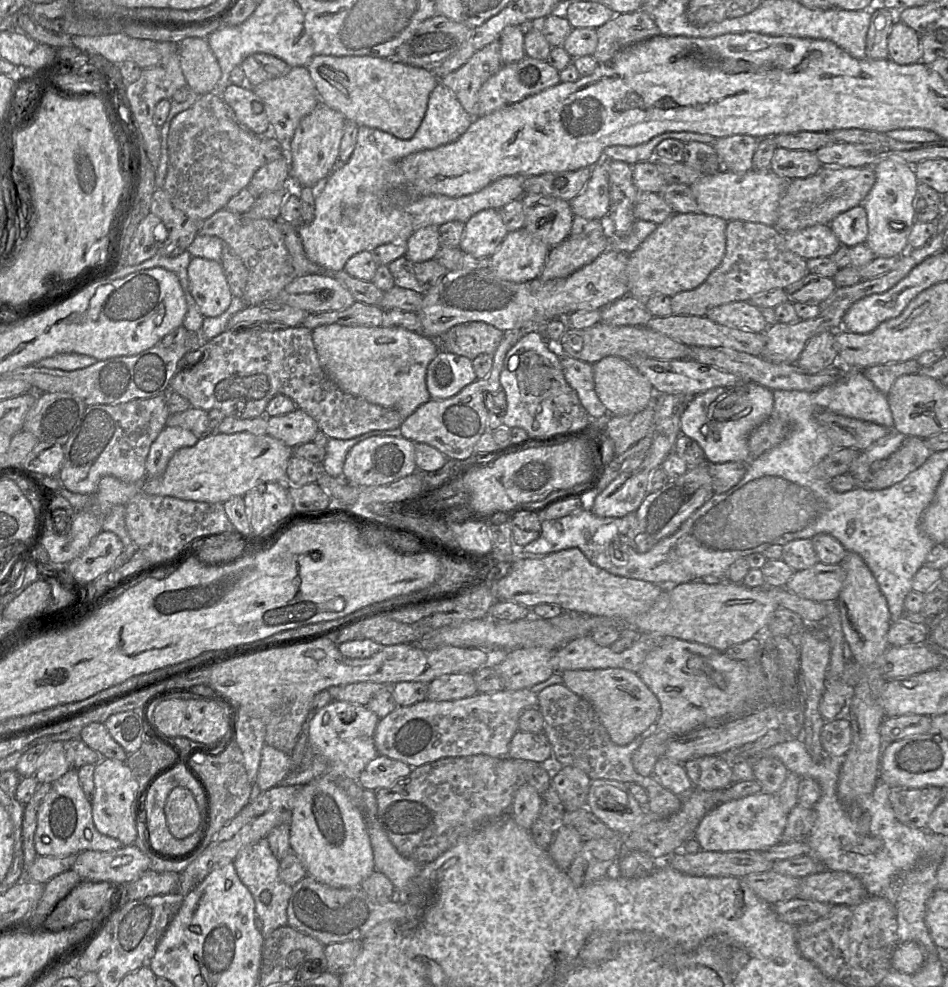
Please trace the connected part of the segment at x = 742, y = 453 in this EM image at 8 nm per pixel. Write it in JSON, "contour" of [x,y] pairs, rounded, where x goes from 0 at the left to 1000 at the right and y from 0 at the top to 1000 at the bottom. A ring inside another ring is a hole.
{"contour":[[[785,386],[772,393],[751,393],[727,403],[717,422],[717,438],[735,448],[748,469],[789,470],[789,443],[799,432],[813,421],[815,408],[815,396],[793,386]]]}

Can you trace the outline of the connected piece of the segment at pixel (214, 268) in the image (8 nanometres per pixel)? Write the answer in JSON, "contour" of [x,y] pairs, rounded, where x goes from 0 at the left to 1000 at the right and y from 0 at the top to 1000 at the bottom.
{"contour":[[[203,260],[198,283],[201,299],[215,321],[230,321],[242,312],[246,299],[232,265]]]}

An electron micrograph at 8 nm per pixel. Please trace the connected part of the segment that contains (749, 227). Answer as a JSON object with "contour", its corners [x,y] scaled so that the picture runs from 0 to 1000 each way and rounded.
{"contour":[[[783,223],[769,224],[766,230],[766,255],[759,268],[735,292],[708,301],[709,319],[744,320],[752,311],[790,305],[793,300],[813,293],[828,293],[853,277],[850,264],[830,251],[827,237],[818,229]]]}

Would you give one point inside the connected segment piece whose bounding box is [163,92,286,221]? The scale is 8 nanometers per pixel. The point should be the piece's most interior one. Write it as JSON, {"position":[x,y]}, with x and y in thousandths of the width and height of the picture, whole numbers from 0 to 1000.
{"position":[223,159]}

